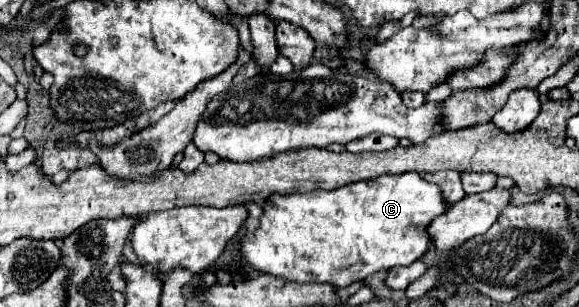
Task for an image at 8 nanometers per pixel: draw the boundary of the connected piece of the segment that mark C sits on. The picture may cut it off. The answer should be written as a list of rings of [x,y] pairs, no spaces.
[[[418,172],[378,176],[336,190],[312,190],[306,194],[288,196],[276,194],[264,208],[260,228],[242,238],[240,254],[260,272],[302,284],[328,282],[336,288],[346,288],[374,272],[386,272],[394,266],[410,266],[412,262],[420,260],[432,246],[432,236],[426,228],[446,208],[448,204],[442,198],[442,190],[436,184],[426,182]]]

